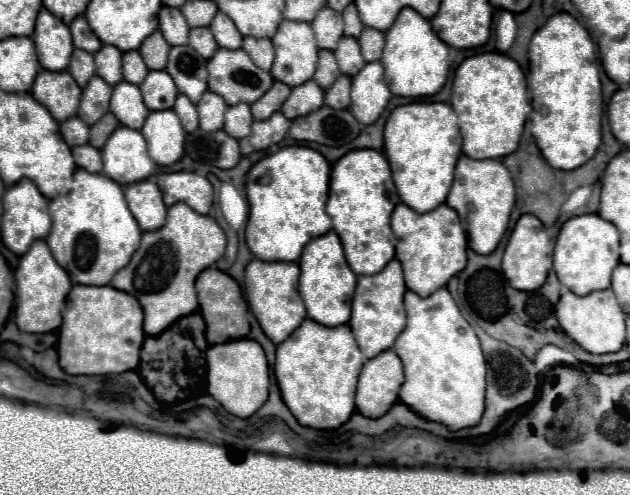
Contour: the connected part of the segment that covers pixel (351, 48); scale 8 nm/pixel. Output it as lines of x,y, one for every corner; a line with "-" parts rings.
342,36
334,54
336,54
336,60
338,60
338,66
340,66
342,74
346,74
350,78
356,76
360,72
360,68
366,64
362,54
360,54
358,40
352,38
352,36

